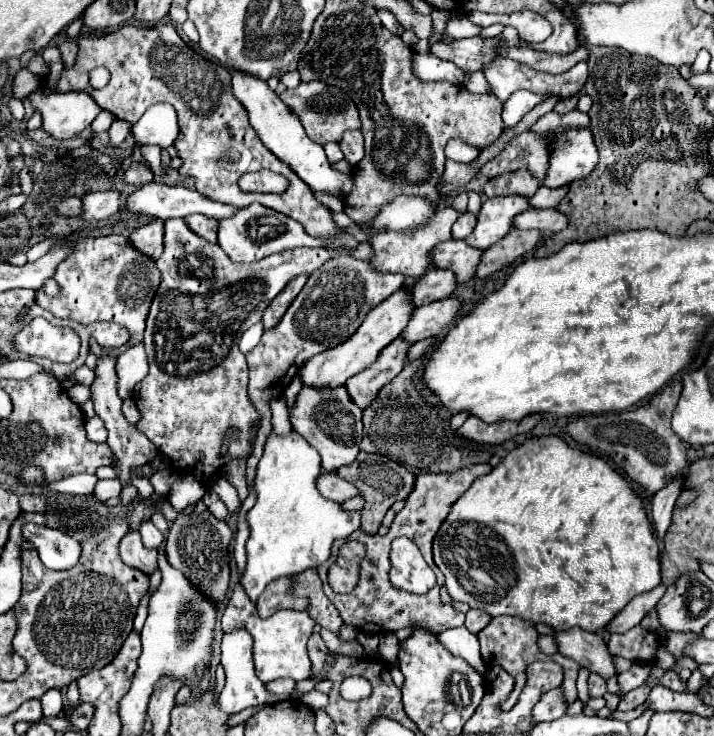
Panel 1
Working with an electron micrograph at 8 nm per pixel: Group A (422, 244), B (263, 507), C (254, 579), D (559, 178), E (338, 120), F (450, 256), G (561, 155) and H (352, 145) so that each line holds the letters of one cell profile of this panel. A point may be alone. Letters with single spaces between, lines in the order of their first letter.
A
B C
D G
E
F
H

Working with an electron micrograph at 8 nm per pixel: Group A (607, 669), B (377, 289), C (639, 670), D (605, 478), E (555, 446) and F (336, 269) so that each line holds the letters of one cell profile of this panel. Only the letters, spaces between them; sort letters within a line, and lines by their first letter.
A
B F
C
D E

